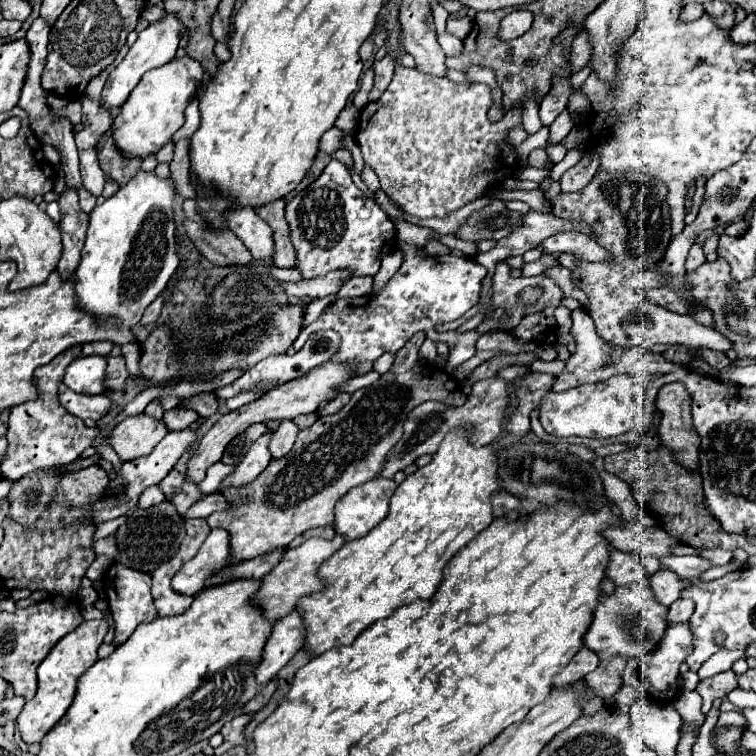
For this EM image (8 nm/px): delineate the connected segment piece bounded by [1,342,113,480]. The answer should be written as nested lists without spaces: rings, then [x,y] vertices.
[[[89,342],[89,344],[77,344],[59,356],[55,356],[49,364],[41,366],[33,374],[33,382],[37,386],[37,400],[23,402],[11,408],[9,422],[7,422],[7,454],[1,460],[1,474],[9,480],[17,480],[27,476],[29,472],[37,468],[53,468],[61,464],[69,464],[79,458],[79,454],[93,444],[93,440],[99,434],[99,428],[87,428],[79,418],[69,414],[65,408],[61,408],[57,398],[57,388],[63,380],[65,368],[71,364],[71,360],[89,356],[89,354],[101,354],[107,356],[113,348],[113,342]]]

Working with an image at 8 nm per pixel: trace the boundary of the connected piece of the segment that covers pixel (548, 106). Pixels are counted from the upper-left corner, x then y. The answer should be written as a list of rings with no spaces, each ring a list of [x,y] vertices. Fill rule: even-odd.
[[[553,76],[553,92],[549,92],[549,96],[545,96],[545,100],[541,102],[541,108],[539,108],[543,126],[551,126],[551,122],[567,108],[567,102],[569,102],[569,78],[557,80]]]

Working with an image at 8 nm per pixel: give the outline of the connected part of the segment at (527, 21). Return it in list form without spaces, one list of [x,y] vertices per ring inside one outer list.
[[[515,10],[515,12],[507,14],[501,20],[497,38],[499,40],[513,40],[513,38],[523,36],[531,28],[531,20],[533,20],[533,14],[529,10]]]

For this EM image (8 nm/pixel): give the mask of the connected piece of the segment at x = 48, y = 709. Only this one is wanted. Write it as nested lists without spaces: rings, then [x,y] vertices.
[[[89,620],[83,622],[77,630],[69,632],[65,638],[61,638],[55,648],[49,652],[49,656],[41,662],[37,676],[39,676],[39,688],[33,700],[25,704],[17,718],[17,728],[21,732],[21,738],[25,744],[41,742],[41,738],[61,720],[61,716],[67,712],[67,708],[73,702],[77,680],[97,662],[97,648],[101,646],[105,634],[107,634],[107,622],[105,620]]]

